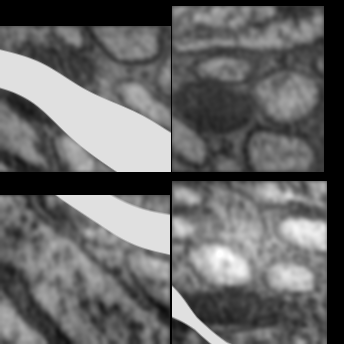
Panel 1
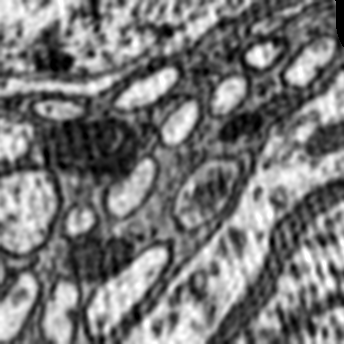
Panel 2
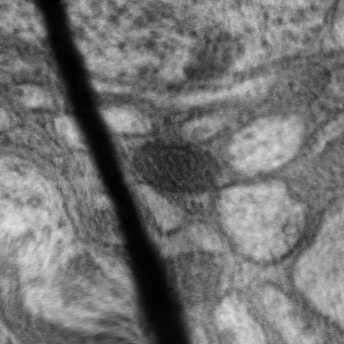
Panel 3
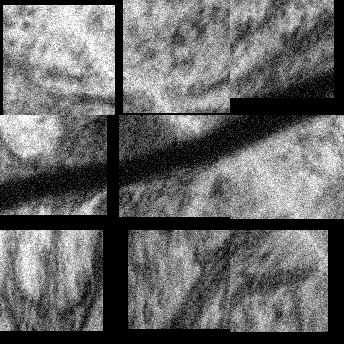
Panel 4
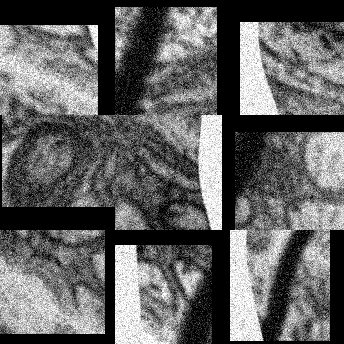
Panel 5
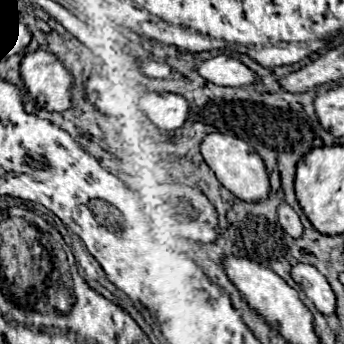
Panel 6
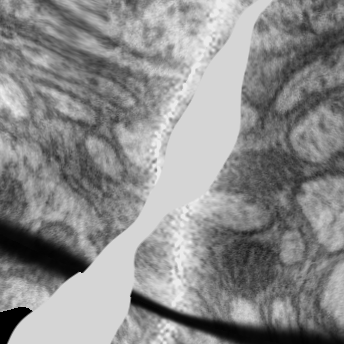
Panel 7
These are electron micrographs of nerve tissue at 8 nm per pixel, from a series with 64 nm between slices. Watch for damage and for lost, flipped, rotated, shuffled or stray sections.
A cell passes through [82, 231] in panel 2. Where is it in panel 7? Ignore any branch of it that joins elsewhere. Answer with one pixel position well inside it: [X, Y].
[292, 252]

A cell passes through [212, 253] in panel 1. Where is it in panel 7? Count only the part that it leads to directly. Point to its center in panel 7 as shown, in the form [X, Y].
[105, 157]

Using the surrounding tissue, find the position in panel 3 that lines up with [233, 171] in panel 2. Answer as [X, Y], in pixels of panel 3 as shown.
[72, 206]

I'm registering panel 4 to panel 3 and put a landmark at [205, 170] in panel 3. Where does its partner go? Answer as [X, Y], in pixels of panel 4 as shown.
[90, 140]

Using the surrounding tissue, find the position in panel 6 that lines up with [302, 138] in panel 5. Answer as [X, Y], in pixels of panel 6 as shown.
[310, 100]

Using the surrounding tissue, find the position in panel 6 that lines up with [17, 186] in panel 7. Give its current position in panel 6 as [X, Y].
[49, 154]

